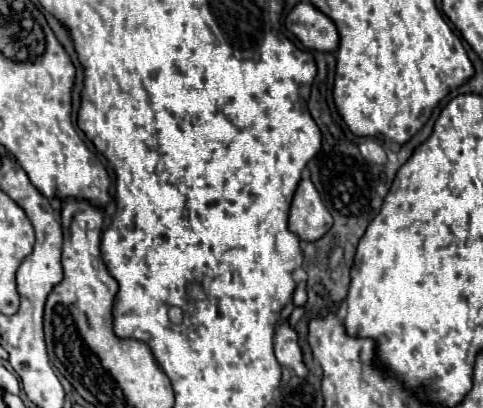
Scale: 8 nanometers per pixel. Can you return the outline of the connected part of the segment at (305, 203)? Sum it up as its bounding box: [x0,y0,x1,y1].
[288,176,332,242]

